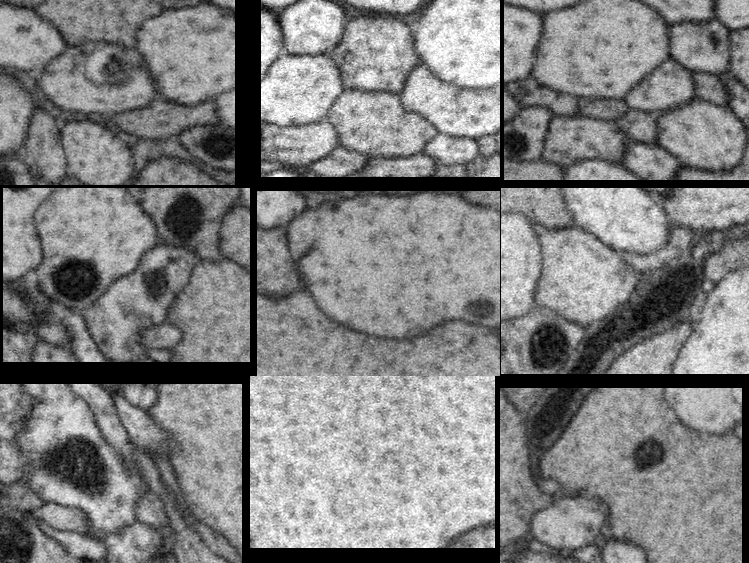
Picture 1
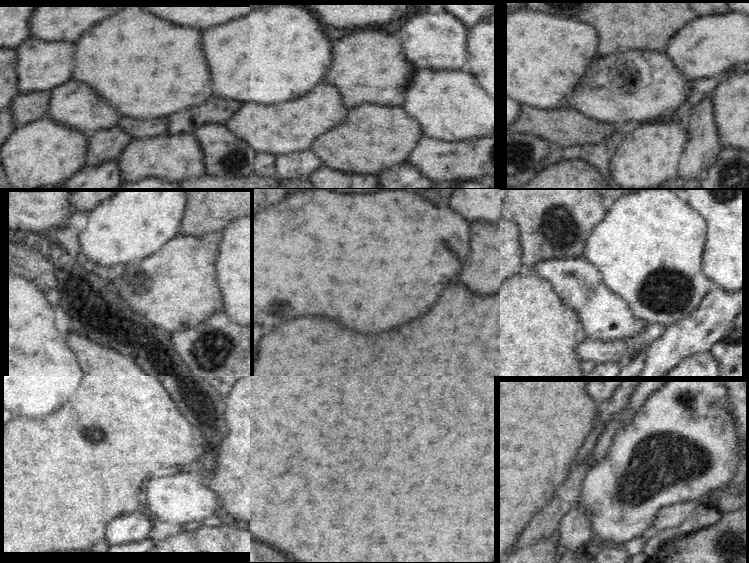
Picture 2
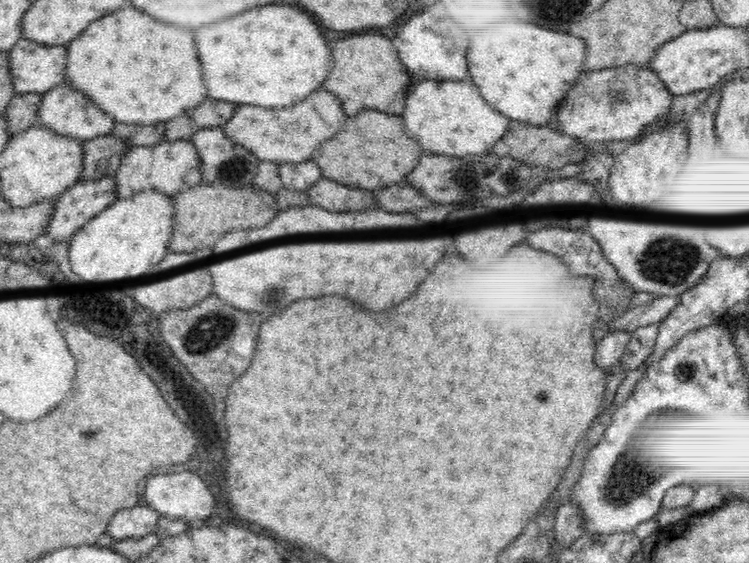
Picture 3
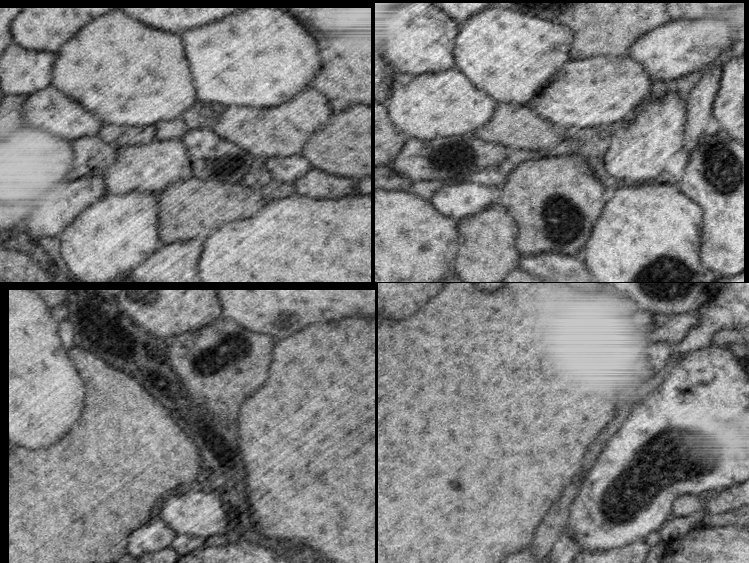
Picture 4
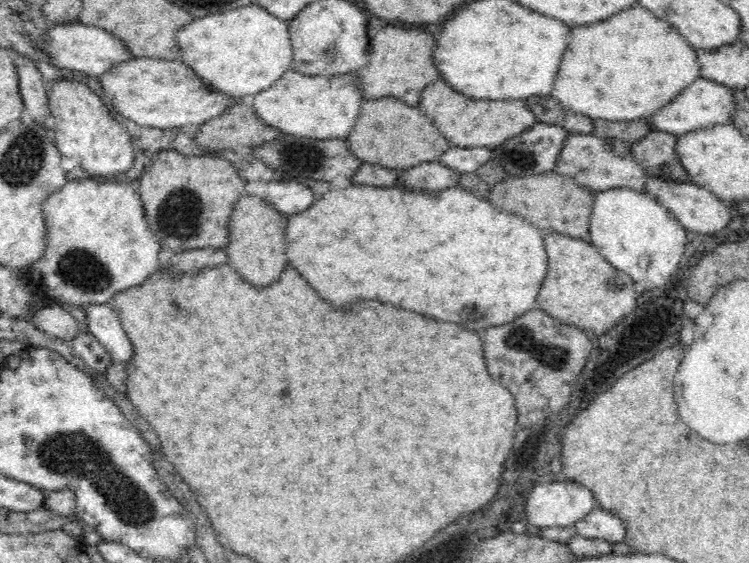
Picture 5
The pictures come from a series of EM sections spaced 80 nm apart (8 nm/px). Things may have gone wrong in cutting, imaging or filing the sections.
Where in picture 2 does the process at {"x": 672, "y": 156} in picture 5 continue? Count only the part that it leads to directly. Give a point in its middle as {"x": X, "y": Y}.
{"x": 107, "y": 145}

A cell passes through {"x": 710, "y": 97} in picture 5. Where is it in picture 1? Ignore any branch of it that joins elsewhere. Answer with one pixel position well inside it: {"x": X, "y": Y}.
{"x": 670, "y": 84}

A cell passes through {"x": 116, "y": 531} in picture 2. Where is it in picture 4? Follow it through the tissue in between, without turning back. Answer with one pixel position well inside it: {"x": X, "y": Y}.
{"x": 157, "y": 535}

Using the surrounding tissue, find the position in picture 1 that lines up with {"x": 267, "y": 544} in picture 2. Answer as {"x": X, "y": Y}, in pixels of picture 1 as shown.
{"x": 470, "y": 530}

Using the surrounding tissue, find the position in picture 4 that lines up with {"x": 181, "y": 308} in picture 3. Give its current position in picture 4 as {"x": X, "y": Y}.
{"x": 191, "y": 331}

